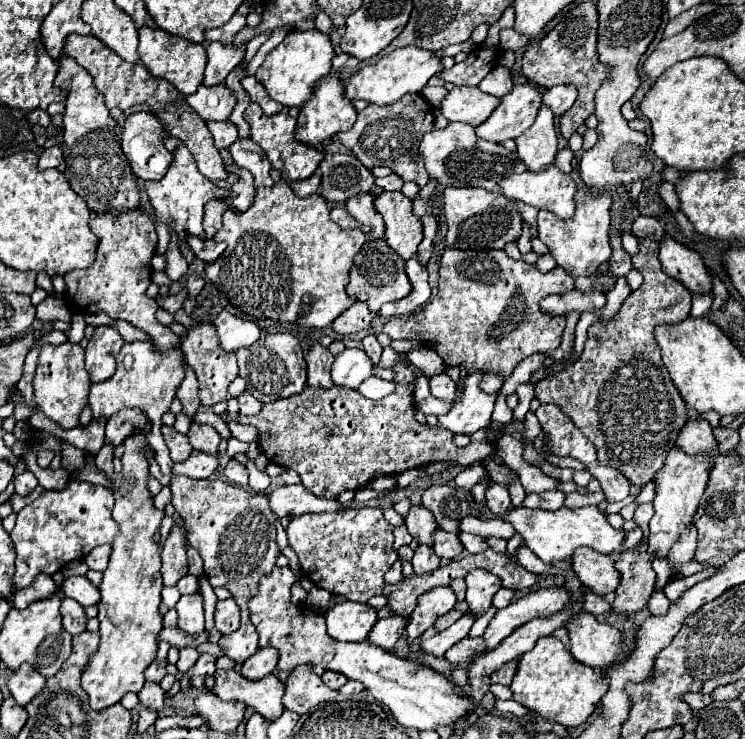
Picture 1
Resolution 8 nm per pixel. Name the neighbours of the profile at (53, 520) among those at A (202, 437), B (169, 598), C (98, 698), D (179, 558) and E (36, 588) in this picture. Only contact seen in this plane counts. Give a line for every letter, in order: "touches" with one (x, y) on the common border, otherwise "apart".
A: apart
B: apart
C: touches (113, 518)
D: apart
E: touches (33, 579)

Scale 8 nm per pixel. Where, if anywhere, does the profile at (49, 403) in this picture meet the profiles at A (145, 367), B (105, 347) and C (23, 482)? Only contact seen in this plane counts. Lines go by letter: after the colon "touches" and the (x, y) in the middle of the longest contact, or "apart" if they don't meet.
A: touches (88, 394)
B: touches (85, 367)
C: apart

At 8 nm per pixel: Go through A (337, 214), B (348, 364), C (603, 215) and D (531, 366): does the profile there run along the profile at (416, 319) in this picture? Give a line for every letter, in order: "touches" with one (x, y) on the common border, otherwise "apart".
A: apart
B: apart
C: touches (567, 271)
D: touches (523, 359)

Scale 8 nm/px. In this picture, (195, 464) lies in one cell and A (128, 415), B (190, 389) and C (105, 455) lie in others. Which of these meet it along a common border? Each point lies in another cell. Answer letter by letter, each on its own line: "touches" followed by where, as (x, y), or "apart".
A: apart
B: apart
C: apart

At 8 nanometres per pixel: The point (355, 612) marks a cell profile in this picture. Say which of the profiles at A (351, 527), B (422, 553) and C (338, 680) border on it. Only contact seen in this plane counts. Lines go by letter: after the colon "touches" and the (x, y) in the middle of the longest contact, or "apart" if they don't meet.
A: touches (357, 601)
B: apart
C: apart

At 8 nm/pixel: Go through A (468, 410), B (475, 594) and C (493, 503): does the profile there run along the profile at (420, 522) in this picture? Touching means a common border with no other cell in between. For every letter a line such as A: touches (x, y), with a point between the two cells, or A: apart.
A: apart
B: apart
C: apart

